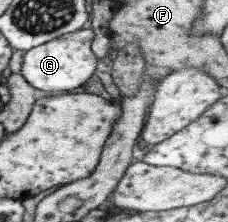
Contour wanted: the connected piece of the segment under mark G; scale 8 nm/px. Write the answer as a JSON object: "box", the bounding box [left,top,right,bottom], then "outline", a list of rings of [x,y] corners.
{"box":[19,26,97,93],"outline":[[[86,26],[32,47],[22,54],[19,73],[31,87],[46,93],[66,93],[75,89],[83,85],[95,70],[97,59],[89,49],[92,39],[93,32]]]}

